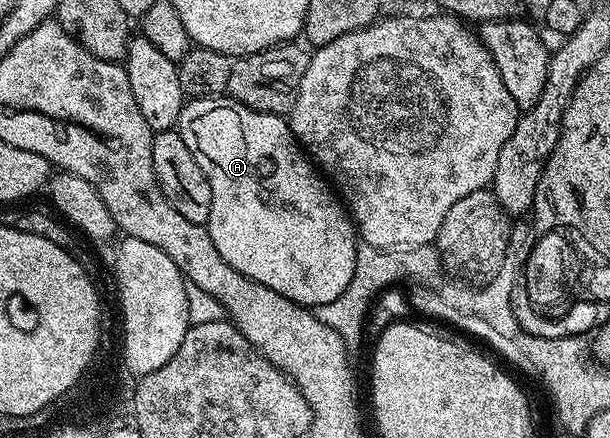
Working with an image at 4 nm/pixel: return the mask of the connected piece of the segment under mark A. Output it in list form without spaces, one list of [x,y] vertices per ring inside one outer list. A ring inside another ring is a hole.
[[[229,95],[193,97],[183,106],[177,132],[181,135],[181,139],[185,139],[185,147],[189,147],[189,151],[193,151],[193,159],[197,159],[197,167],[201,167],[201,171],[205,171],[205,175],[209,179],[211,206],[206,223],[207,230],[213,239],[213,247],[217,247],[221,259],[225,259],[225,263],[229,263],[229,267],[233,267],[233,271],[241,271],[241,275],[277,291],[277,295],[285,295],[285,299],[295,301],[304,307],[318,307],[333,303],[333,299],[337,299],[341,295],[341,291],[345,291],[345,287],[349,287],[349,279],[353,279],[353,271],[357,267],[355,222],[345,208],[344,202],[337,196],[336,190],[324,180],[310,156],[296,141],[286,116],[246,109],[244,105],[237,104]]]

